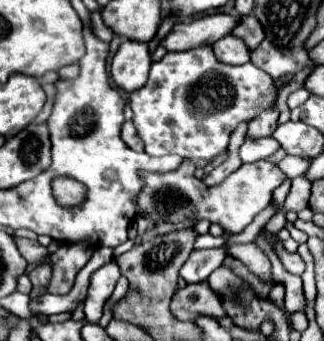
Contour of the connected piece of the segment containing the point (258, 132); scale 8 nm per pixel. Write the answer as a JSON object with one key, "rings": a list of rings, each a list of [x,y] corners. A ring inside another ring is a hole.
{"rings":[[[266,111],[264,115],[258,115],[252,123],[248,123],[248,133],[246,139],[262,139],[262,137],[272,137],[274,129],[276,129],[276,121],[278,121],[280,111]]]}

